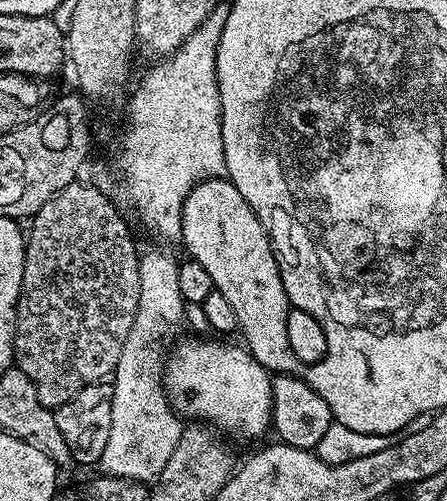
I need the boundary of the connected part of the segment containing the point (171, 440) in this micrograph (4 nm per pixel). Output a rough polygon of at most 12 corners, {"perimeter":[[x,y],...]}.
{"perimeter":[[139,252],[140,292],[98,464],[151,485],[185,424],[160,343],[180,323],[178,263]]}

